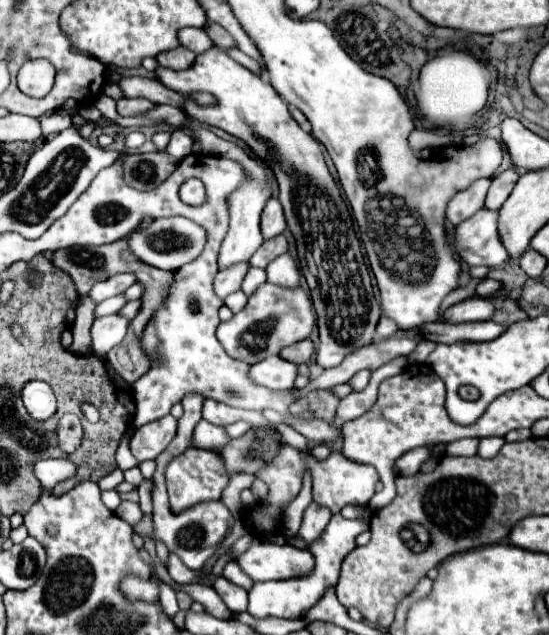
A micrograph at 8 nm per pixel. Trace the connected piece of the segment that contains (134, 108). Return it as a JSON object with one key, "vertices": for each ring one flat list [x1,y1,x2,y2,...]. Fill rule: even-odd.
{"vertices":[[136,97,136,99,120,99,118,101,118,113,122,117,130,117,130,115,136,115,136,113,142,113,146,109,150,109,154,103,150,103,148,99,144,97]]}

